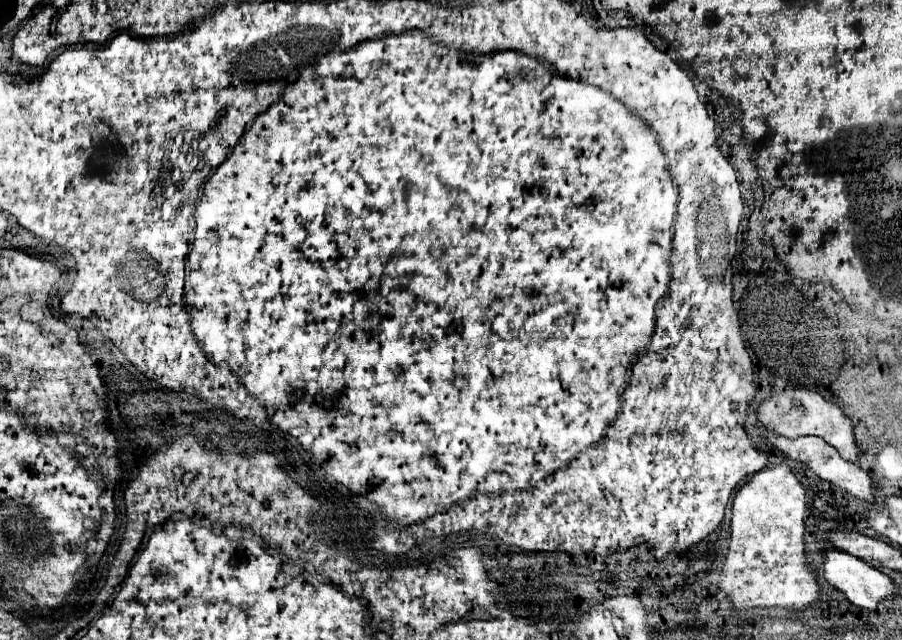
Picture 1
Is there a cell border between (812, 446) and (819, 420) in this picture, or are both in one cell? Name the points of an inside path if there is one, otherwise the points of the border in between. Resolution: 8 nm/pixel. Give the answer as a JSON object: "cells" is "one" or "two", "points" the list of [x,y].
{"cells":"two","points":[[773,434],[789,438],[801,436],[821,437],[828,445],[832,445],[846,461],[856,462]]}

